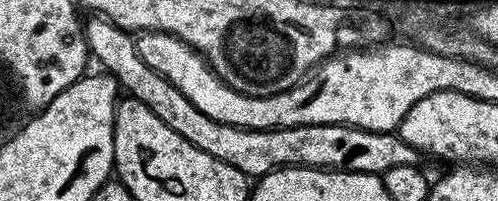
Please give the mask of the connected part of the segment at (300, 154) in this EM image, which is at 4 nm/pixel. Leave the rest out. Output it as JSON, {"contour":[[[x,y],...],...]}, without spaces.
{"contour":[[[93,16],[90,19],[90,22],[84,23],[85,39],[89,45],[90,55],[101,61],[100,69],[106,75],[111,76],[128,97],[147,104],[147,108],[151,108],[151,112],[155,112],[155,116],[159,116],[159,120],[163,120],[163,124],[167,124],[167,128],[179,132],[179,136],[183,136],[183,140],[195,144],[195,148],[207,152],[207,156],[215,156],[215,160],[223,160],[227,164],[239,168],[239,172],[243,172],[250,179],[262,178],[264,174],[270,174],[273,170],[281,170],[284,166],[309,166],[312,170],[383,175],[387,172],[387,168],[400,168],[403,164],[418,165],[419,151],[403,140],[397,132],[371,132],[358,126],[340,126],[339,124],[311,124],[310,126],[292,126],[278,130],[248,130],[231,124],[223,124],[219,120],[211,120],[211,116],[203,116],[203,112],[199,112],[199,108],[195,108],[195,104],[191,104],[191,100],[187,100],[187,96],[183,96],[183,92],[179,92],[179,88],[175,88],[175,84],[171,84],[171,80],[167,80],[159,72],[155,72],[155,68],[151,68],[140,58],[137,54],[137,43],[130,31],[120,30],[114,22],[109,22],[100,16]]]}

